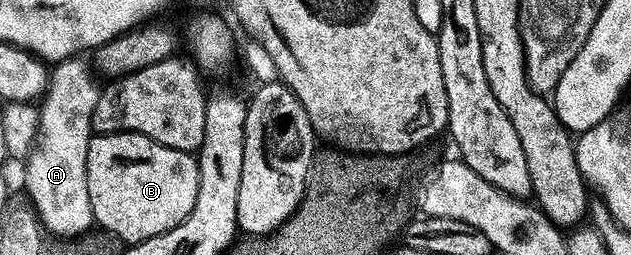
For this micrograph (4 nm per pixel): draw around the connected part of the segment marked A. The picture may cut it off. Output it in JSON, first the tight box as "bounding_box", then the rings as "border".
{"bounding_box":[26,56,104,239],"border":[[[82,56],[67,58],[57,63],[51,71],[50,87],[39,109],[41,128],[38,145],[26,164],[28,165],[26,188],[33,202],[31,205],[41,225],[59,239],[79,239],[82,235],[90,234],[96,226],[92,199],[88,190],[88,154],[91,139],[95,137],[94,113],[100,104],[104,90],[103,87],[98,87],[99,79],[91,63],[89,66],[86,60]]]}

